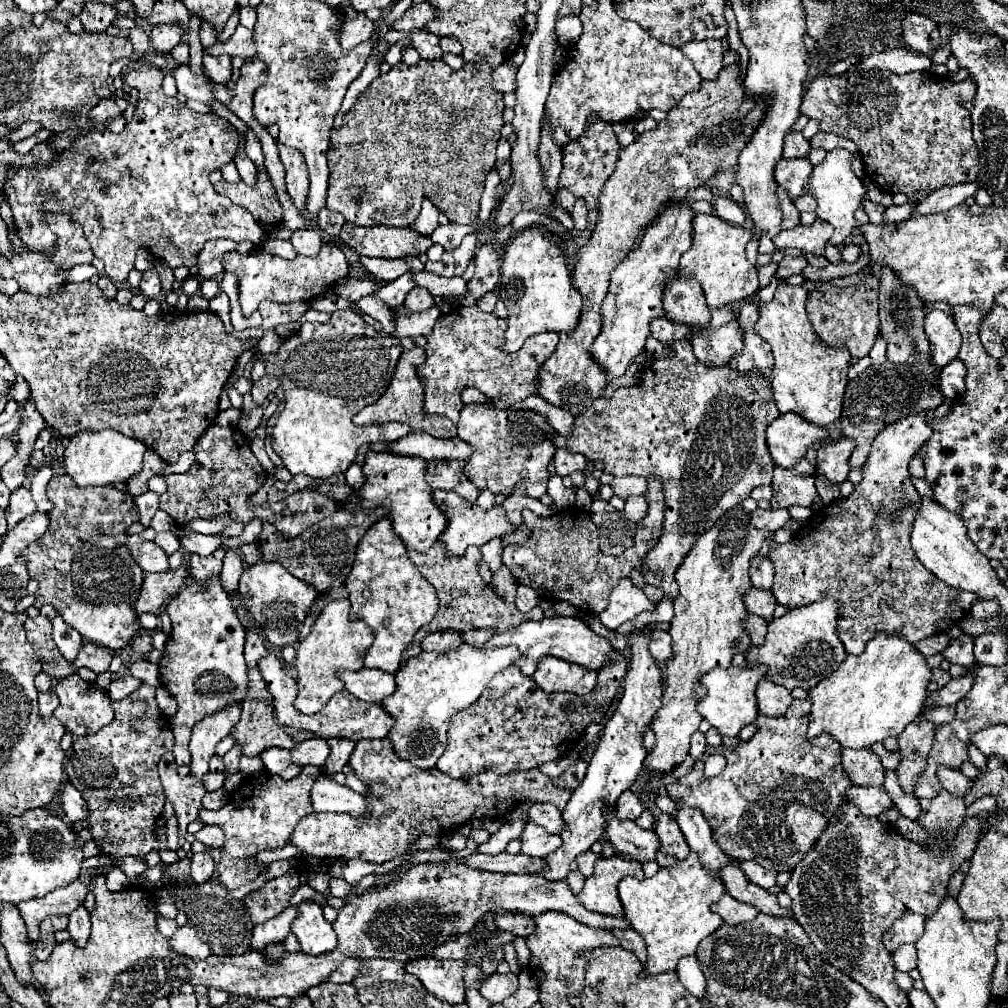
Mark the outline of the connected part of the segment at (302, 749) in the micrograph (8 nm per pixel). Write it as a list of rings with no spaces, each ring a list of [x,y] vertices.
[[[311,738],[311,740],[303,740],[303,742],[297,742],[291,750],[291,758],[297,766],[309,766],[309,764],[315,764],[315,766],[323,766],[325,760],[329,756],[329,746],[323,738]]]

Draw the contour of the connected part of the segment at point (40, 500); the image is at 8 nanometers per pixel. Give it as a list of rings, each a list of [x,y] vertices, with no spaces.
[[[43,466],[39,468],[33,478],[31,478],[31,486],[29,490],[33,501],[37,506],[37,510],[40,512],[49,512],[53,508],[53,503],[47,497],[47,482],[51,480],[53,472],[51,472],[51,466]]]

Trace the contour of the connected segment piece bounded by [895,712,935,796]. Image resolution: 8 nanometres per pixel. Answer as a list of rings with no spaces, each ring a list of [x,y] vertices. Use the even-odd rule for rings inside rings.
[[[923,712],[897,738],[901,762],[895,772],[899,778],[901,790],[909,796],[913,796],[915,784],[919,782],[919,776],[927,766],[927,754],[931,752],[933,738],[935,738],[935,724],[925,720]]]

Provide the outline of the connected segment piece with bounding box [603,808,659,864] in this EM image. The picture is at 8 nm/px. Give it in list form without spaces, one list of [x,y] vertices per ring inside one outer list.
[[[607,808],[603,816],[607,820],[607,838],[611,840],[617,854],[621,854],[623,858],[627,856],[627,860],[637,860],[641,864],[655,862],[659,852],[659,838],[653,830],[643,830],[631,820],[621,822],[611,808]]]

